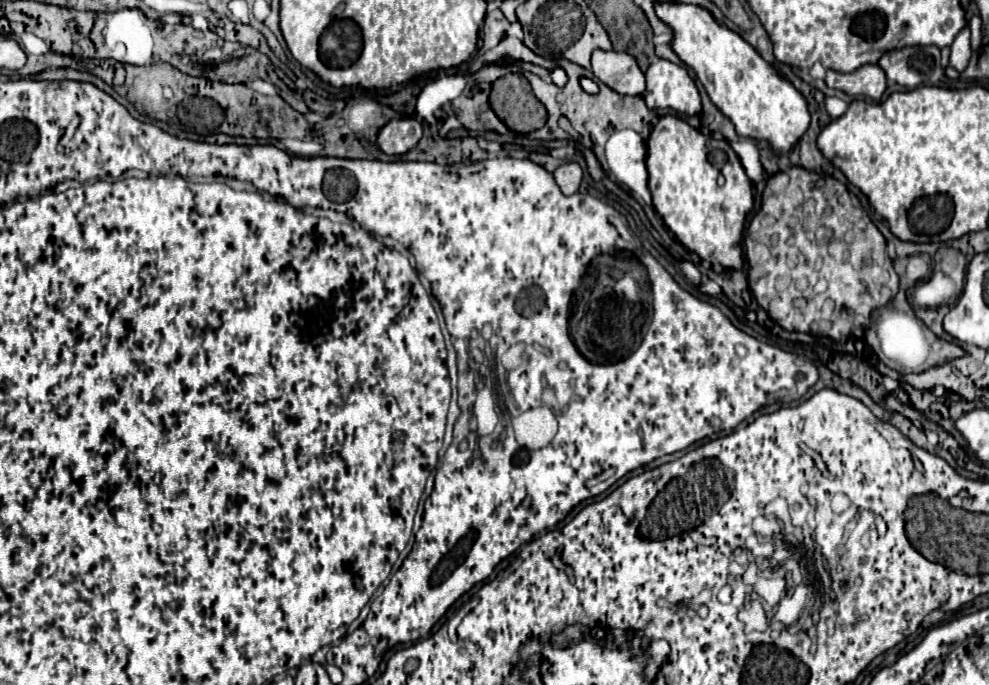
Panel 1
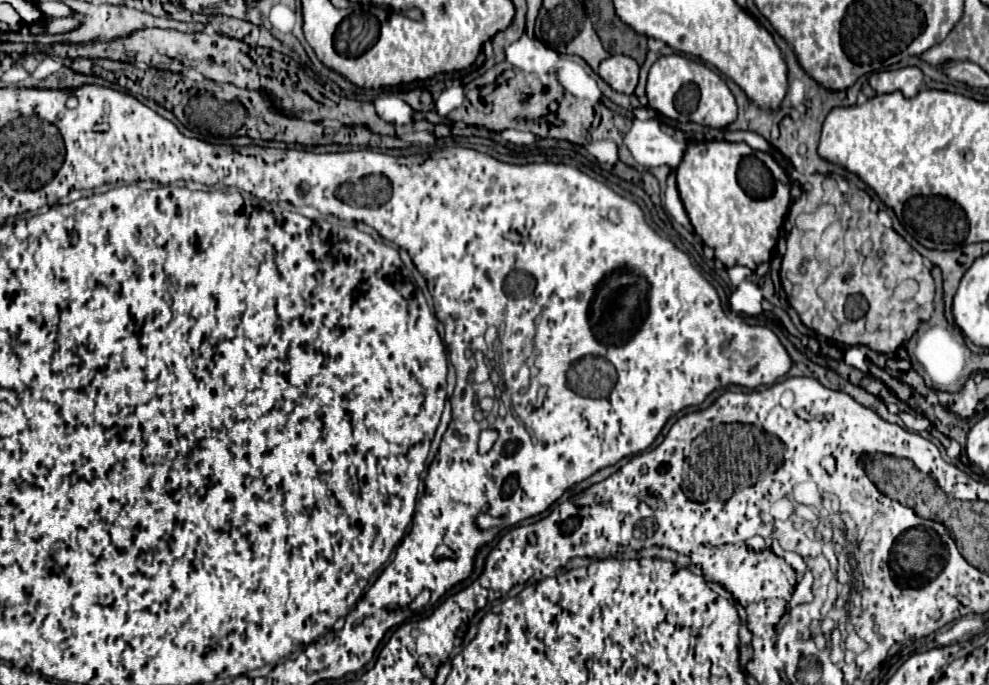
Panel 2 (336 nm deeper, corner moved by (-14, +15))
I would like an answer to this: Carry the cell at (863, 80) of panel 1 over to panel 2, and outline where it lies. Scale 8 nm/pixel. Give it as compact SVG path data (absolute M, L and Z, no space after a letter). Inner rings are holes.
M906 66L898 70L886 70L886 72L874 72L870 76L870 86L878 94L886 92L896 92L900 90L906 98L912 98L918 94L920 84L922 84L922 72L916 66Z

